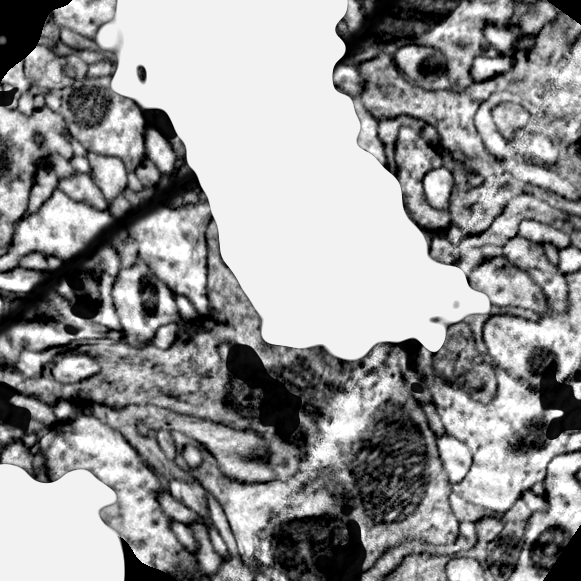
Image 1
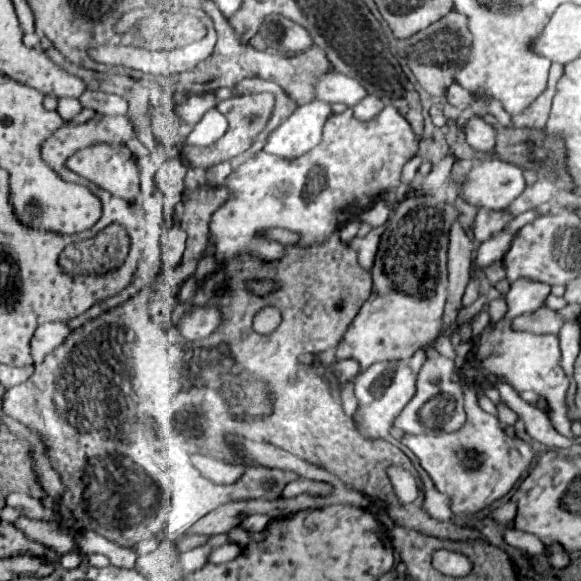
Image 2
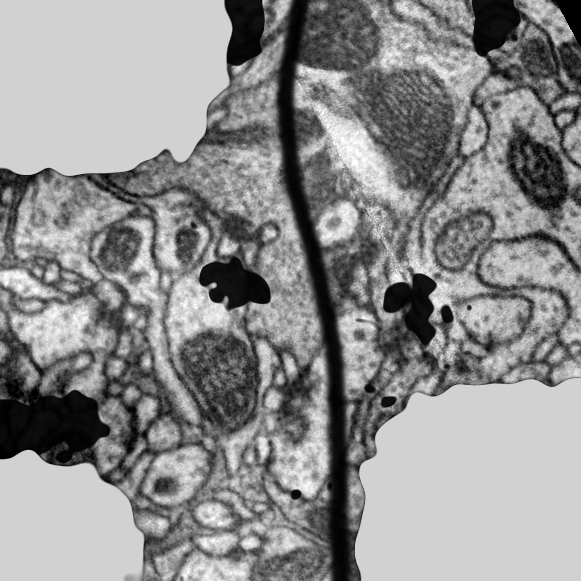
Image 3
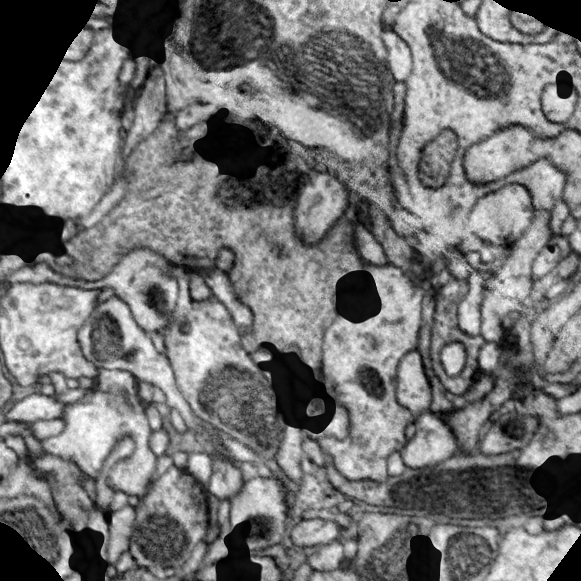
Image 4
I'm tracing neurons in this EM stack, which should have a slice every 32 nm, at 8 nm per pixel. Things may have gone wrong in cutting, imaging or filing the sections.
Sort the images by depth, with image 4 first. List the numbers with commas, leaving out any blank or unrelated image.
4, 3, 2, 1

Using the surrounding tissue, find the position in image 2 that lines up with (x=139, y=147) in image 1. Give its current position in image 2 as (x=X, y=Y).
(x=515, y=252)

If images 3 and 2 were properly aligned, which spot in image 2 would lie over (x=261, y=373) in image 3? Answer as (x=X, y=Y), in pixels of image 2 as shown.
(x=377, y=241)

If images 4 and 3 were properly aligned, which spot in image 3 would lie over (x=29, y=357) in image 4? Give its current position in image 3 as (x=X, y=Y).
(x=38, y=232)

